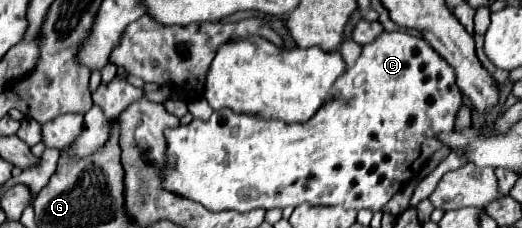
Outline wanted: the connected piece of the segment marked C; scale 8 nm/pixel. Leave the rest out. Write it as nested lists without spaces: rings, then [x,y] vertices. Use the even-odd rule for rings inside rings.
[[[383,32],[375,42],[363,46],[357,64],[335,86],[341,94],[339,100],[327,102],[305,124],[287,126],[277,120],[259,120],[247,114],[219,110],[209,120],[195,118],[187,126],[165,130],[167,170],[163,174],[163,190],[199,202],[211,212],[295,208],[303,202],[381,210],[399,188],[417,176],[429,156],[441,148],[435,134],[453,130],[457,110],[463,104],[463,94],[455,84],[455,72],[421,36]]]

